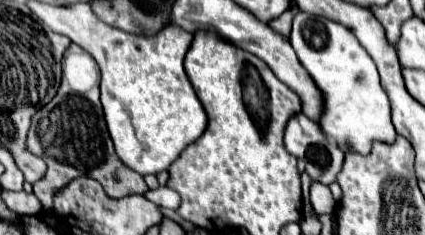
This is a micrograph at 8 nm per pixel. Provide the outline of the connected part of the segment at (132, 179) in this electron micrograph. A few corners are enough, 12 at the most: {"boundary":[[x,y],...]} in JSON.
{"boundary":[[75,43],[27,149],[47,163],[33,195],[81,175],[115,199],[147,191],[113,151],[99,67]]}

